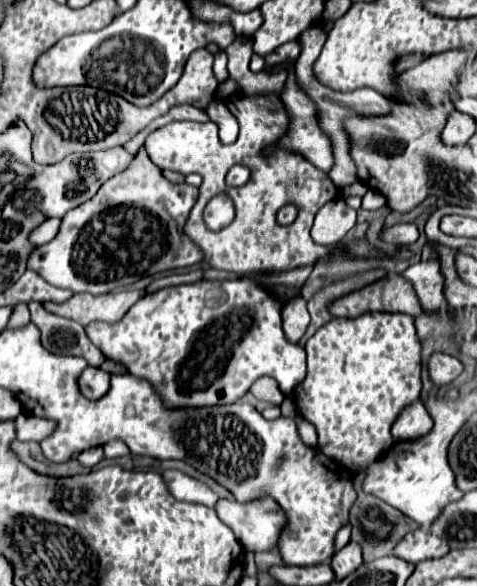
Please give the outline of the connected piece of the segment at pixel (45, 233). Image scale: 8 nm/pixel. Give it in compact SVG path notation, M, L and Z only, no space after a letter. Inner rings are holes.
M47 218L45 222L41 222L37 228L33 228L29 232L29 242L35 246L41 246L45 242L51 242L59 230L59 218Z

